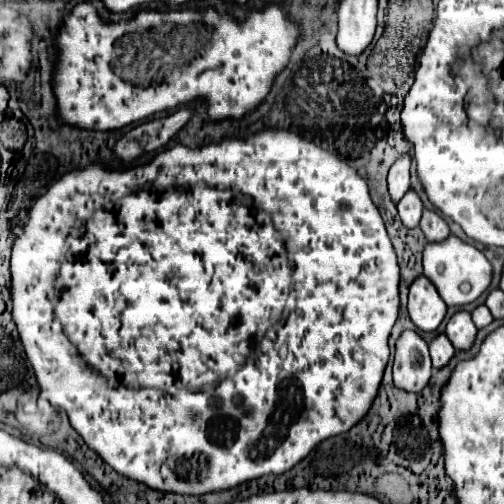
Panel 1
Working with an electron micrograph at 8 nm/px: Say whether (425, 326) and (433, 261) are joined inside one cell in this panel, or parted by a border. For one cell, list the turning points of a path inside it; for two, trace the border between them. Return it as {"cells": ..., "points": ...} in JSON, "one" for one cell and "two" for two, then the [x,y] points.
{"cells":"two","points":[[423,275],[434,284],[438,294],[440,294],[440,298],[449,307]]}

